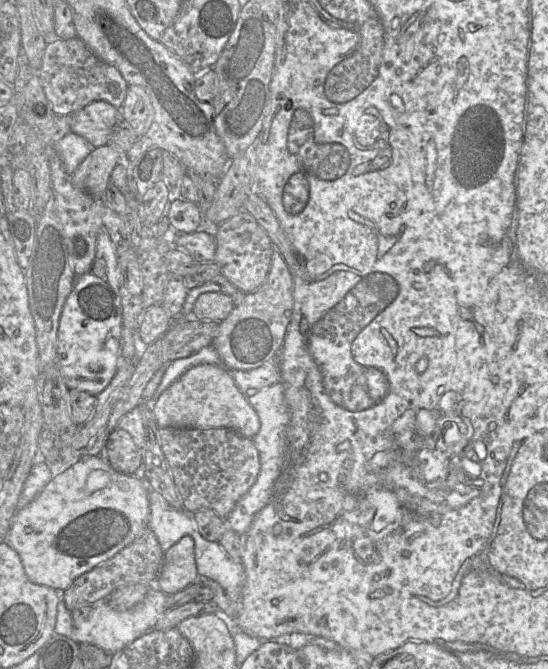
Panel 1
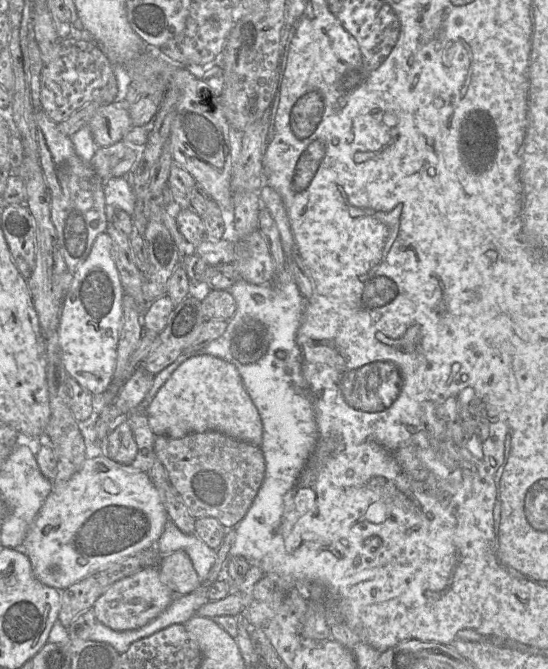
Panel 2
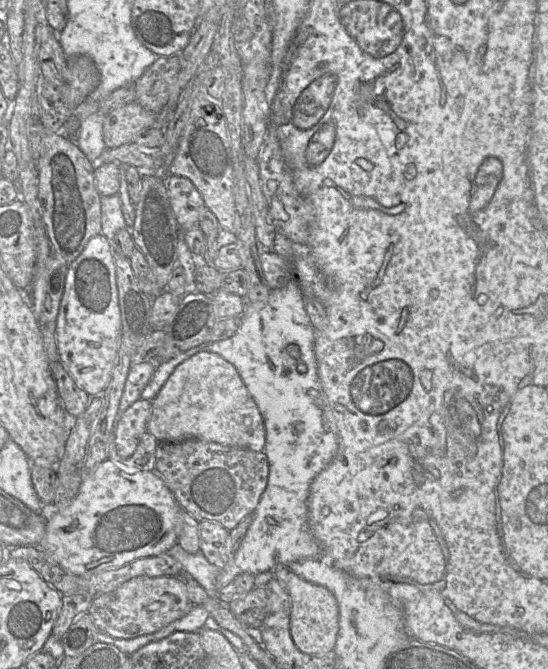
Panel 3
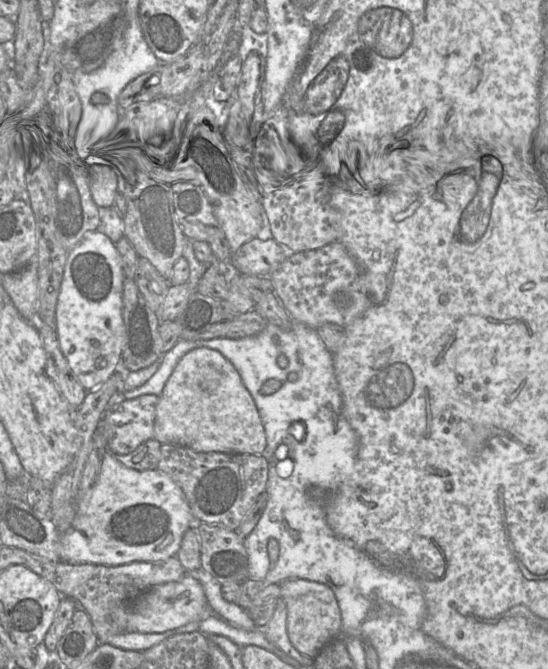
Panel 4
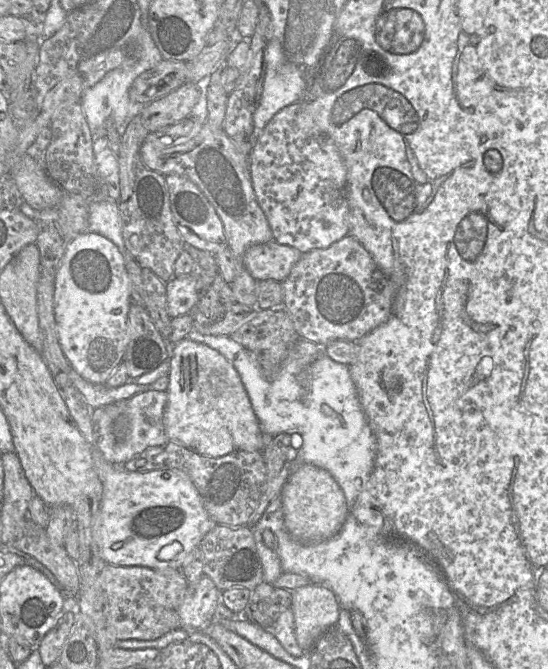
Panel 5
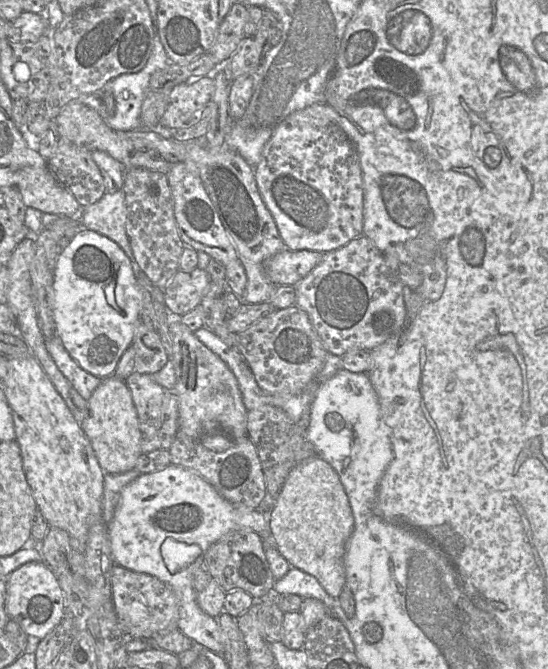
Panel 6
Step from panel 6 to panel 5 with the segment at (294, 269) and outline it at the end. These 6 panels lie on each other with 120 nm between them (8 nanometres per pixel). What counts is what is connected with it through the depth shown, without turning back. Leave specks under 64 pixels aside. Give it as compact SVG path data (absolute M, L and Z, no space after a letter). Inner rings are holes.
M273 239L248 247L243 256L243 264L256 280L282 282L300 259L302 253L296 248L279 244Z

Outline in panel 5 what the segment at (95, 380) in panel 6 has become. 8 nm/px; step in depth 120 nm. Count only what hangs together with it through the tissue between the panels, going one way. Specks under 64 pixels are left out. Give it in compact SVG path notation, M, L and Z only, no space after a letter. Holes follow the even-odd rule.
M73 369L70 370L70 380L71 385L74 385L81 392L93 410L104 405L129 399L147 390L166 391L169 384L169 376L167 374L149 385L139 385L135 381L128 381L122 386L108 387L106 384L94 384L87 381Z

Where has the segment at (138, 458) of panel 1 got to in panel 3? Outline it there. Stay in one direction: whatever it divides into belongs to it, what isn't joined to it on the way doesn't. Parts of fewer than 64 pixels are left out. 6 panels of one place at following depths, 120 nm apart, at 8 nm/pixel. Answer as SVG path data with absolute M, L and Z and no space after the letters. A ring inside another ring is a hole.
M139 399L118 417L113 442L119 456L128 458L135 452L141 437L147 431L151 411L152 400Z

